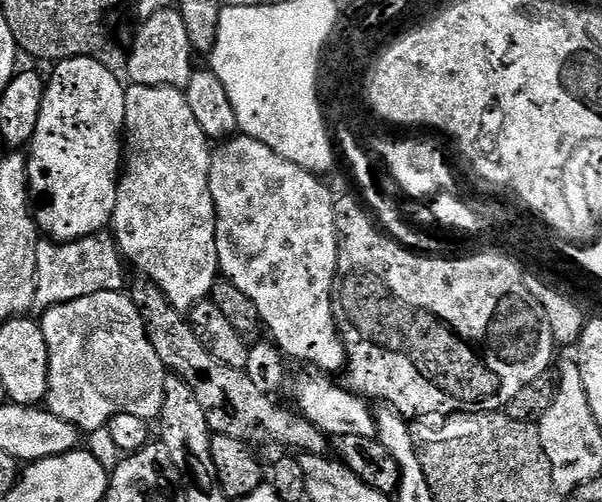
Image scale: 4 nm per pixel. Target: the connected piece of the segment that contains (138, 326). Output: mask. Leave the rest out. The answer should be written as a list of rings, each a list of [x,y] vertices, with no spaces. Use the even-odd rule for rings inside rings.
[[[95,292],[40,315],[49,349],[49,379],[44,405],[82,432],[104,431],[116,414],[153,420],[161,413],[163,367],[147,340],[139,308],[128,293]]]

